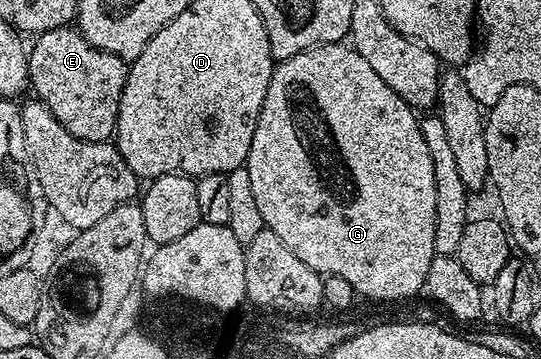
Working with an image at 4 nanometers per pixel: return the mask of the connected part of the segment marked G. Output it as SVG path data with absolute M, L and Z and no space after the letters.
M328 42L302 50L292 58L284 58L272 69L269 88L261 104L259 119L253 132L253 144L249 144L249 156L245 163L249 180L253 183L253 197L261 211L261 220L266 229L277 232L281 240L304 264L309 264L321 275L341 276L349 280L356 295L376 298L379 302L395 302L398 298L411 298L422 291L425 276L429 276L429 264L435 258L433 232L437 220L437 184L433 184L433 156L421 136L420 119L416 111L350 45Z

